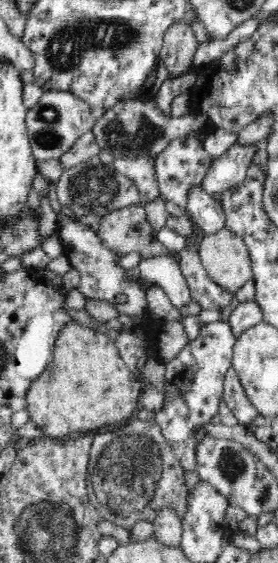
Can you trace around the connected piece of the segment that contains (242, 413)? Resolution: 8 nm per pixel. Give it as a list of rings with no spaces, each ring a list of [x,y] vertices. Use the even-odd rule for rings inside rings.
[[[231,367],[224,378],[223,400],[240,424],[246,425],[259,416],[243,390],[237,373]]]

